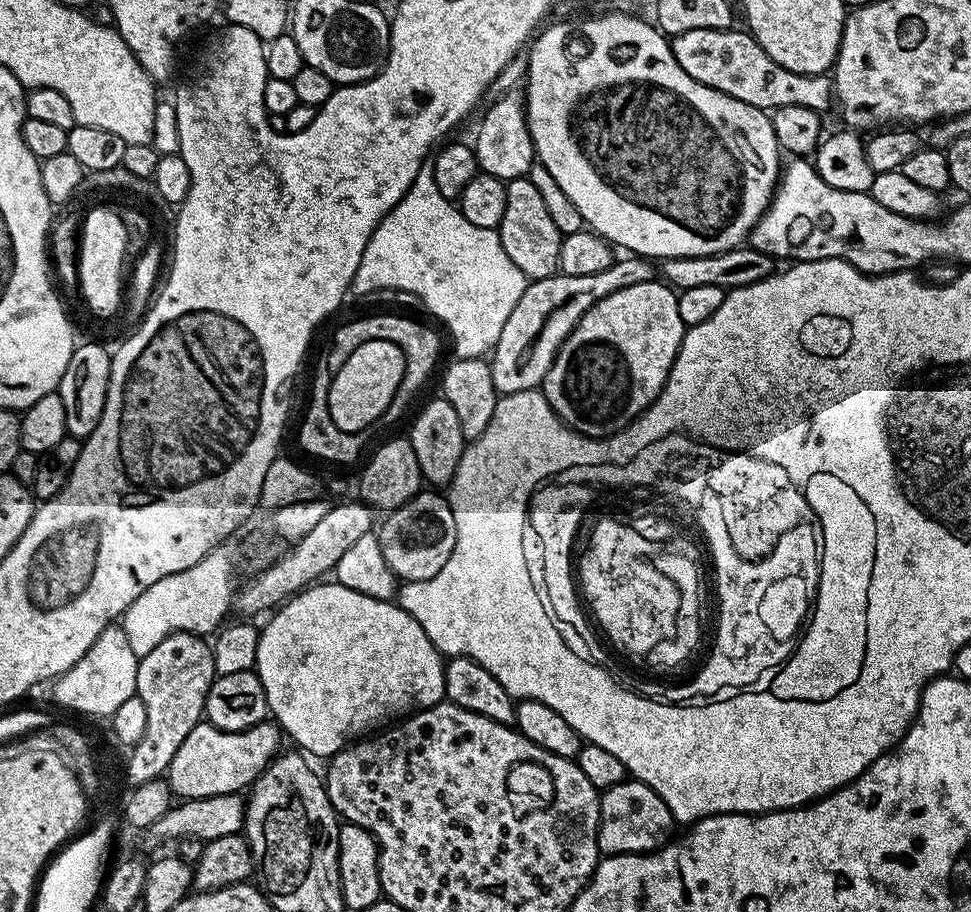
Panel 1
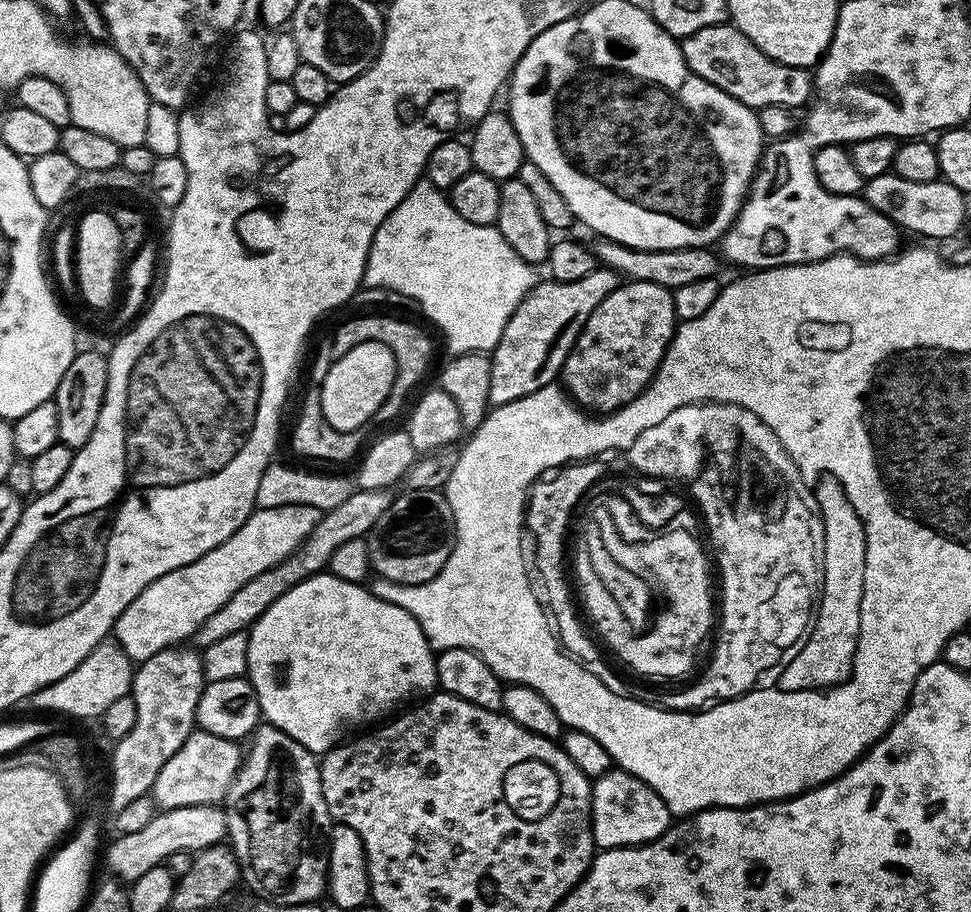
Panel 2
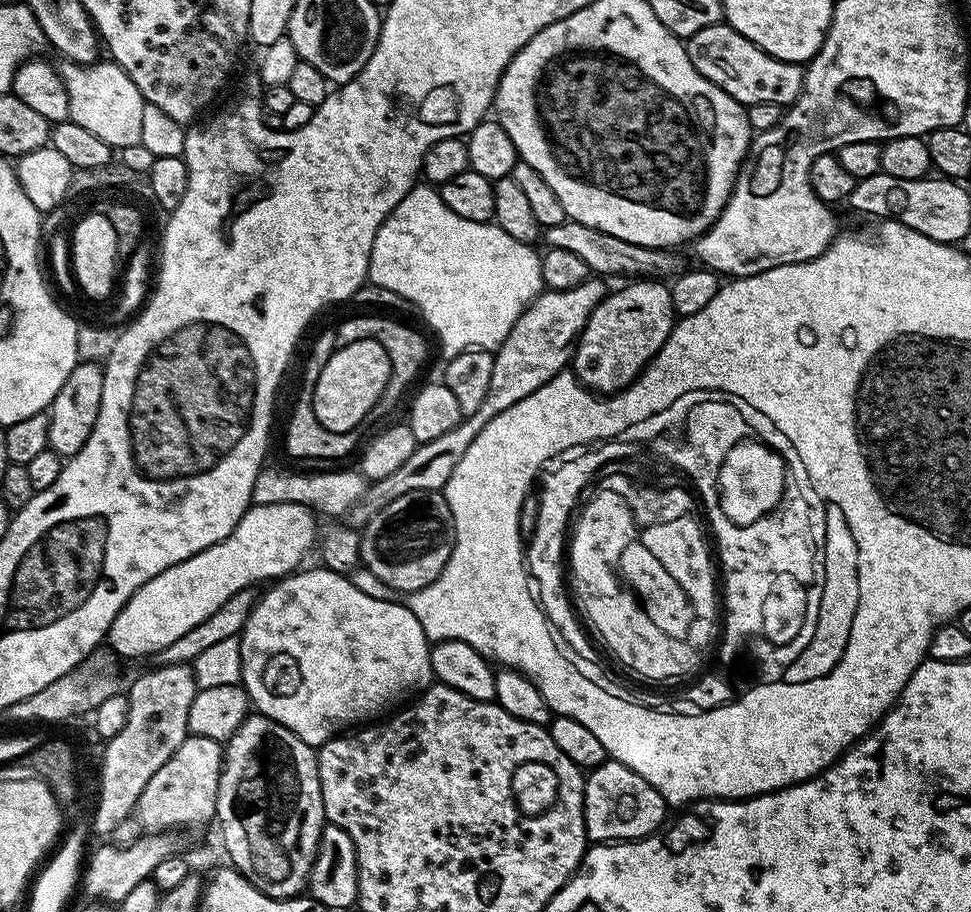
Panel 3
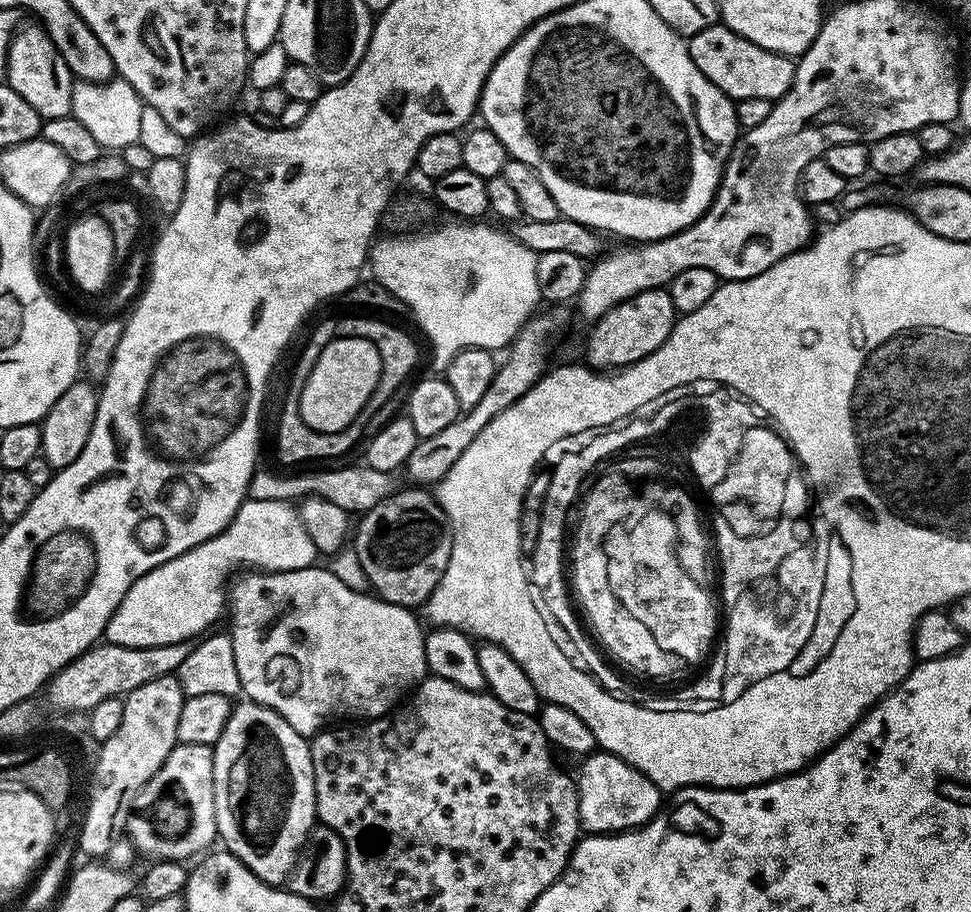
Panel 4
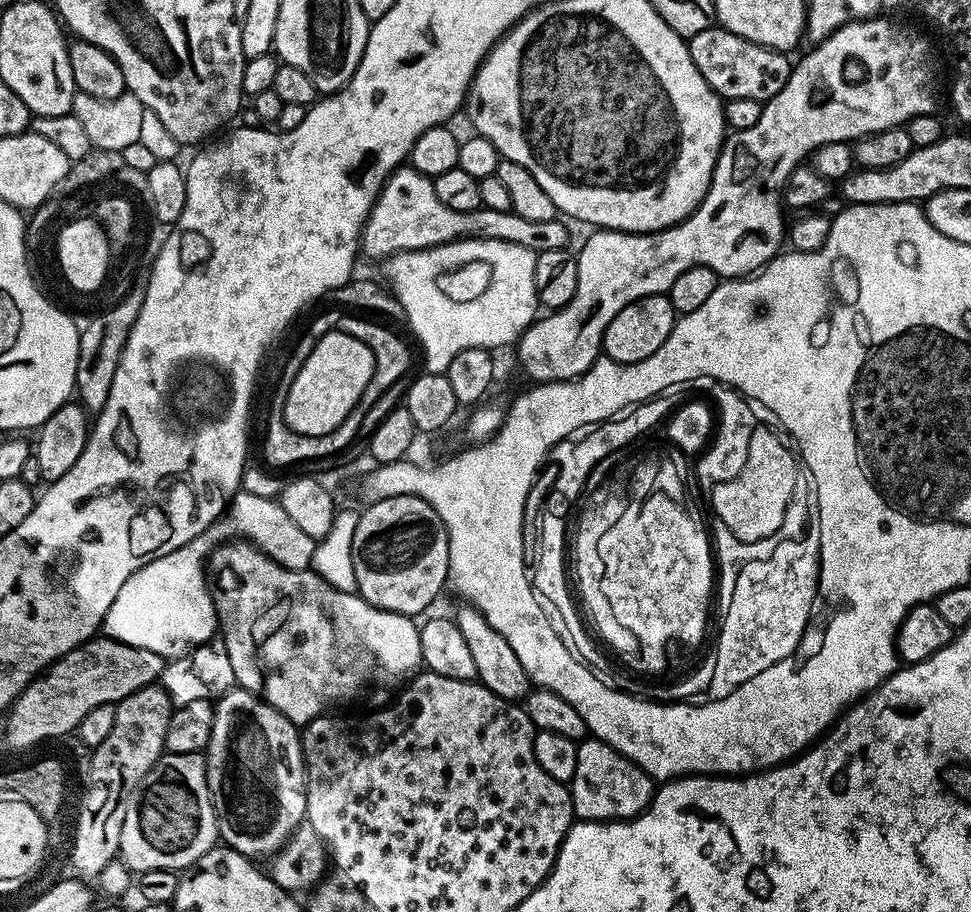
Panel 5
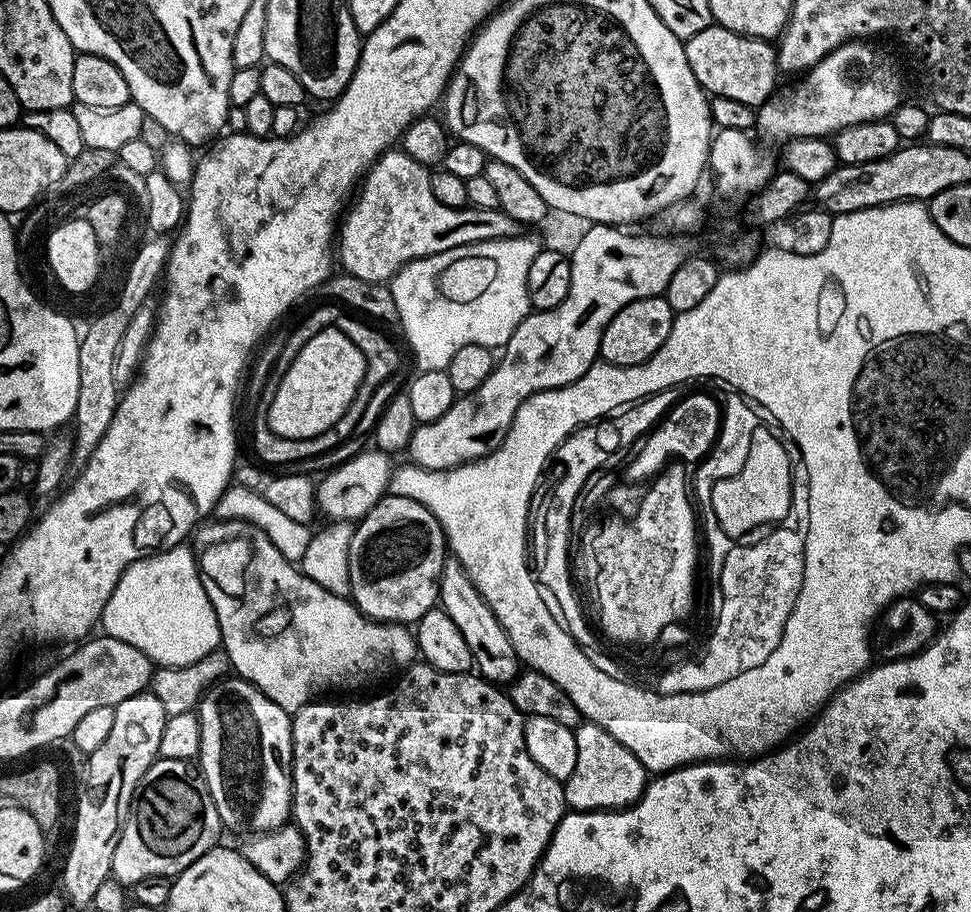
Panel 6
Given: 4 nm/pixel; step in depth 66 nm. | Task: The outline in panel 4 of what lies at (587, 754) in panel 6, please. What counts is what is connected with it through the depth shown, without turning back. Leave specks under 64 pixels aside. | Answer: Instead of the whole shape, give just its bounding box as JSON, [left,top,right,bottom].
[576,750,661,834]

